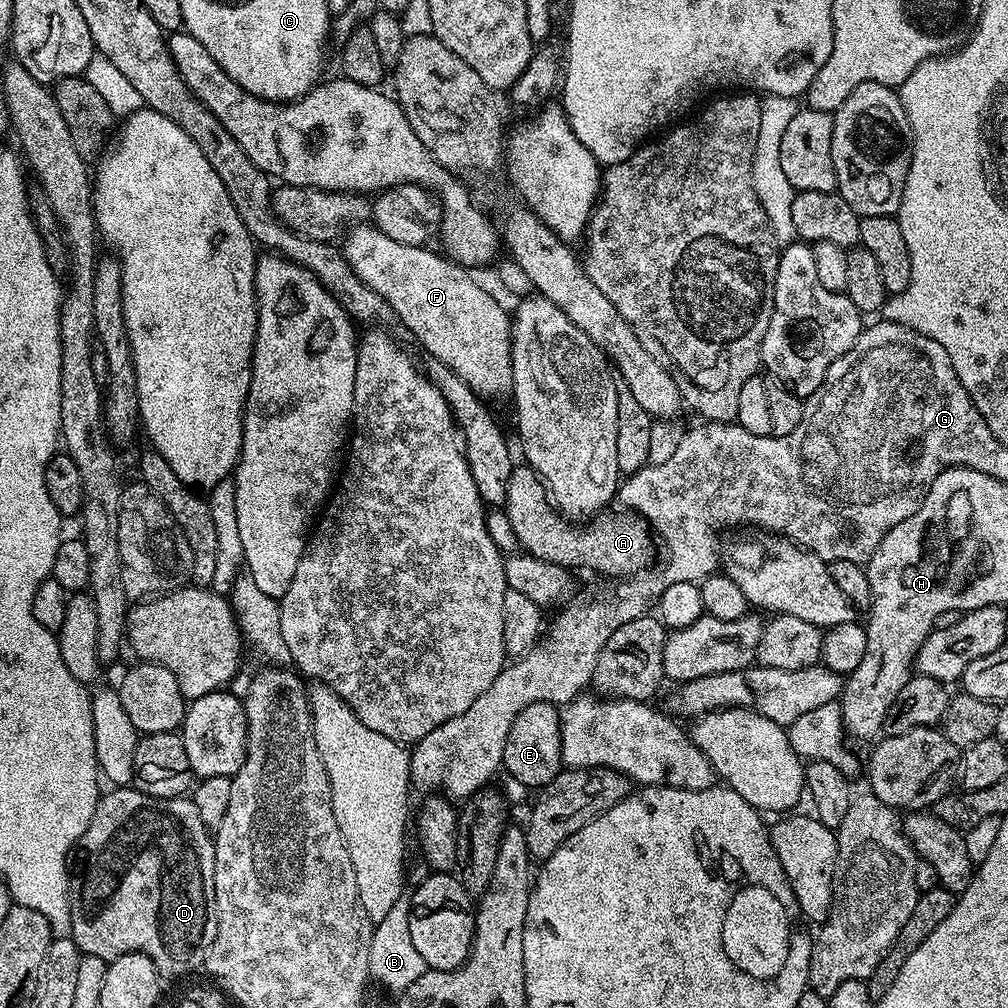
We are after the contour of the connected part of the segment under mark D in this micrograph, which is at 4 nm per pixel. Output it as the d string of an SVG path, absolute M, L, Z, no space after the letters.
M116 786L105 791L94 810L94 818L90 818L90 826L82 834L78 845L80 857L74 860L74 875L70 880L70 899L72 902L72 934L71 940L77 944L85 956L97 956L106 961L117 960L125 949L140 948L156 957L156 970L180 972L196 964L202 957L204 945L212 938L213 929L218 928L216 921L216 899L214 898L214 862L216 861L216 845L213 833L204 825L204 816L194 801L184 796L172 796L163 800L150 794L142 794L135 786Z

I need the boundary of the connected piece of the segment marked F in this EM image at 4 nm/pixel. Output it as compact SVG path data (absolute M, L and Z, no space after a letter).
M371 222L351 225L342 240L344 257L346 262L350 262L354 274L358 274L358 278L362 278L362 282L366 286L370 286L370 290L374 290L374 294L378 294L392 307L393 317L397 321L400 319L408 327L409 334L429 352L427 355L431 359L440 360L446 366L450 366L454 370L454 374L458 374L458 378L462 378L462 382L466 382L466 386L470 386L470 390L474 390L477 396L481 398L507 397L512 390L512 320L509 309L507 312L486 289L480 288L479 282L472 277L473 273L469 269L453 262L447 255L441 254L439 251L437 251L438 253L431 252L430 249L431 247L428 246L406 246L402 242L394 242L394 238L386 238L386 234L382 234L382 230L378 230Z

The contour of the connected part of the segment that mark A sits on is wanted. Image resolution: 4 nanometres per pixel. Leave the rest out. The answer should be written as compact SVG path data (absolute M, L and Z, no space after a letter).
M524 462L517 463L512 469L502 508L508 513L510 526L514 526L514 534L527 555L549 560L569 570L584 567L604 576L627 578L653 567L655 560L652 559L658 556L648 521L631 510L616 513L605 510L591 517L583 526L569 522L556 511L543 480Z

